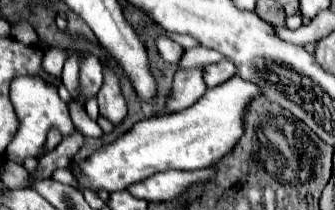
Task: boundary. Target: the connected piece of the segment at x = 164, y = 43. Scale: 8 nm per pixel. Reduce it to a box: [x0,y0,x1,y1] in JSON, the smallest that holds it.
[155,36,185,64]

